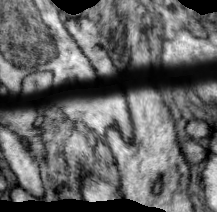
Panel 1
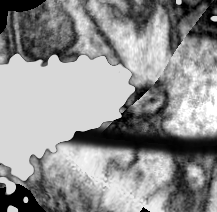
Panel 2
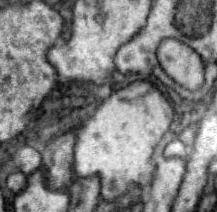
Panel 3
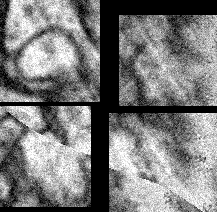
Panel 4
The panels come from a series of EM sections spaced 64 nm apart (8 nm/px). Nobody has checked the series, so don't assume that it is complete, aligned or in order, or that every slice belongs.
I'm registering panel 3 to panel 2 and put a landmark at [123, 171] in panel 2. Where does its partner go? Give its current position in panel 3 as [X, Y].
[89, 173]

